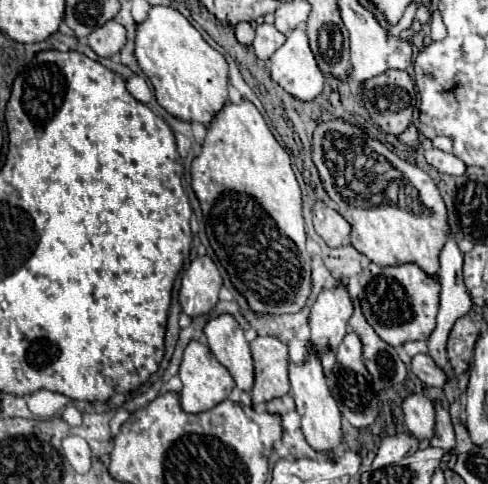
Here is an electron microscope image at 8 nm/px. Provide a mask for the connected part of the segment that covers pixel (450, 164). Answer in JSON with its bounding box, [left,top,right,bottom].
[425,148,465,176]

